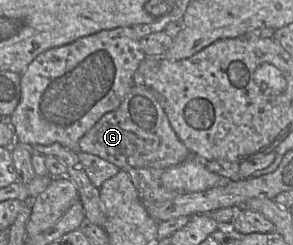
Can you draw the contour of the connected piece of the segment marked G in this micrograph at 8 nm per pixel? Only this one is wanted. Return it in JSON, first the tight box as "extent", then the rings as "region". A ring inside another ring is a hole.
{"extent":[78,85,192,170],"region":[[[134,85],[121,104],[103,115],[79,140],[78,151],[97,155],[122,170],[168,168],[192,154],[172,129],[154,93],[145,85]]]}

